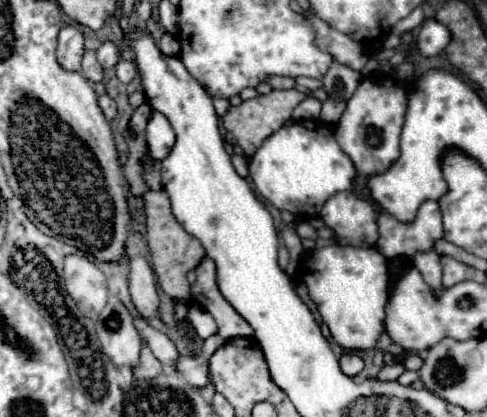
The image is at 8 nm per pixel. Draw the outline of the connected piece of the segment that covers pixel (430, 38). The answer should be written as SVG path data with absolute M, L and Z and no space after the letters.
M428 19L416 37L418 53L424 57L440 55L448 43L450 43L450 29L438 23L436 19Z

